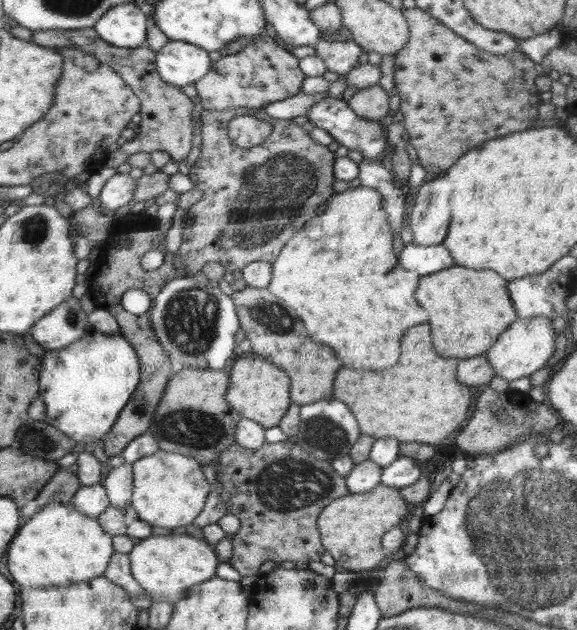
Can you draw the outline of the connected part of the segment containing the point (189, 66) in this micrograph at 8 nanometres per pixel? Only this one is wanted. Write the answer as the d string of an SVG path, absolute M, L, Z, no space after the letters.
M179 40L169 41L156 53L159 77L177 87L195 84L209 72L211 64L207 51Z

